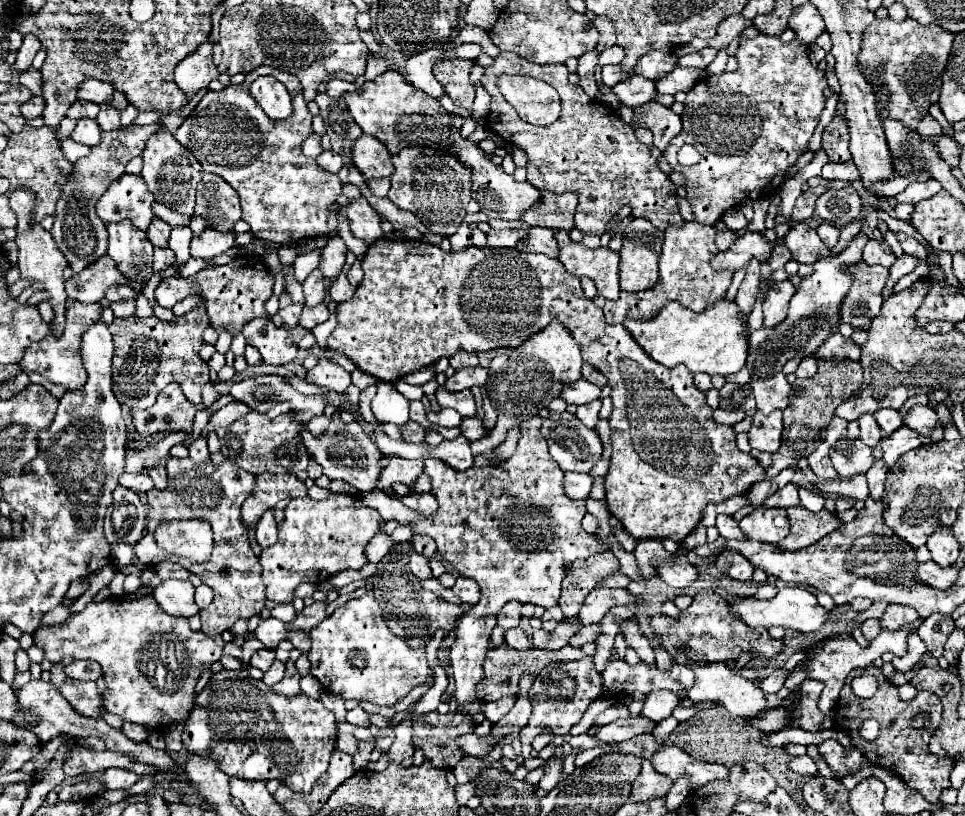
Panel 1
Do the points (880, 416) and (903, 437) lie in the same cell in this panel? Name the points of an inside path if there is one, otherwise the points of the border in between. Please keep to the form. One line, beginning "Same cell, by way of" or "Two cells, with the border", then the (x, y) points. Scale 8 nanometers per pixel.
Two cells, with the border (885, 436), (891, 435), (891, 433), (894, 433), (897, 429), (899, 429), (899, 427), (902, 427), (904, 424)

